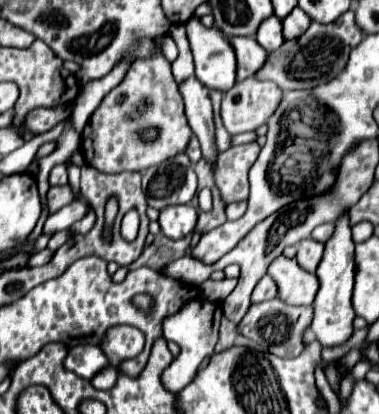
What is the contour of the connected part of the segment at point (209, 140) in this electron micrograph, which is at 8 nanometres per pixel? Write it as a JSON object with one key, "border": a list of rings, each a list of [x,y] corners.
{"border":[[[189,76],[187,80],[179,82],[179,92],[185,100],[187,122],[193,130],[193,134],[201,142],[203,156],[207,158],[209,164],[213,164],[217,150],[215,150],[215,142],[213,142],[215,130],[213,130],[213,108],[211,108],[211,100],[209,100],[209,90],[195,76]]]}

